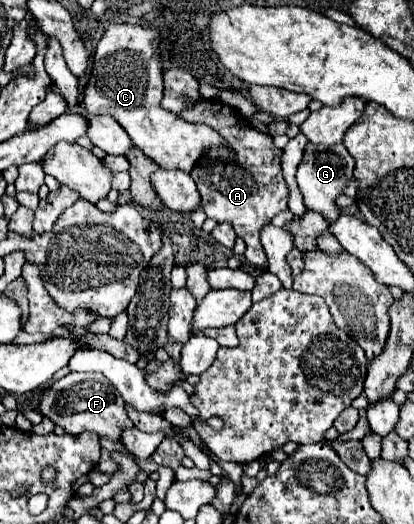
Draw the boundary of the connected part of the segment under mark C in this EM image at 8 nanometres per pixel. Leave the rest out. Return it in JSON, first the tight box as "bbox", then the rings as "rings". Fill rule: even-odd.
{"bbox":[85,24,225,172],"rings":[[[111,24],[95,50],[95,64],[85,86],[85,108],[91,114],[113,116],[129,134],[133,144],[165,170],[191,172],[209,146],[223,146],[225,140],[205,124],[193,124],[161,108],[163,60],[159,50],[161,30],[155,26]]]}

